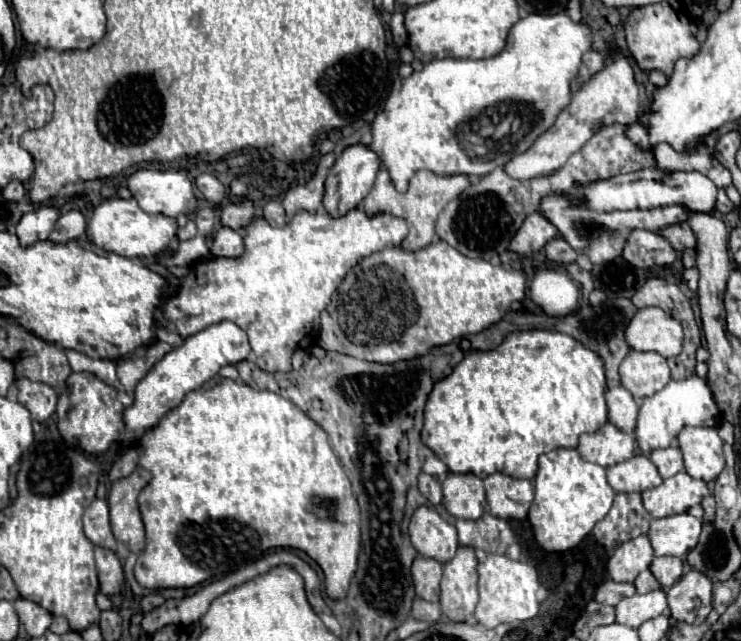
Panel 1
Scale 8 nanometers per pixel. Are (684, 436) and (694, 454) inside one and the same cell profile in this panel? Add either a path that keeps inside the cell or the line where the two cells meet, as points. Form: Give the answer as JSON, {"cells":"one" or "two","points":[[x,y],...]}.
{"cells":"one","points":[[690,445]]}

